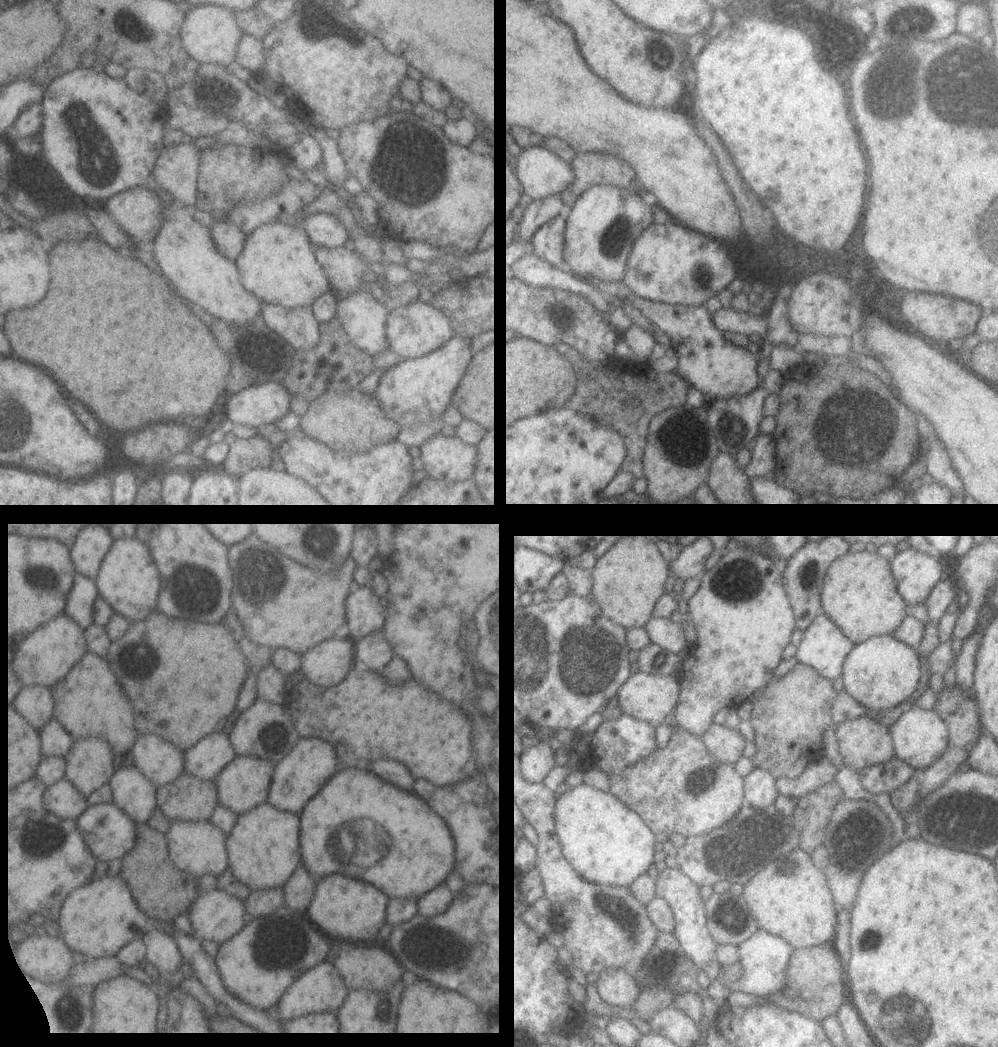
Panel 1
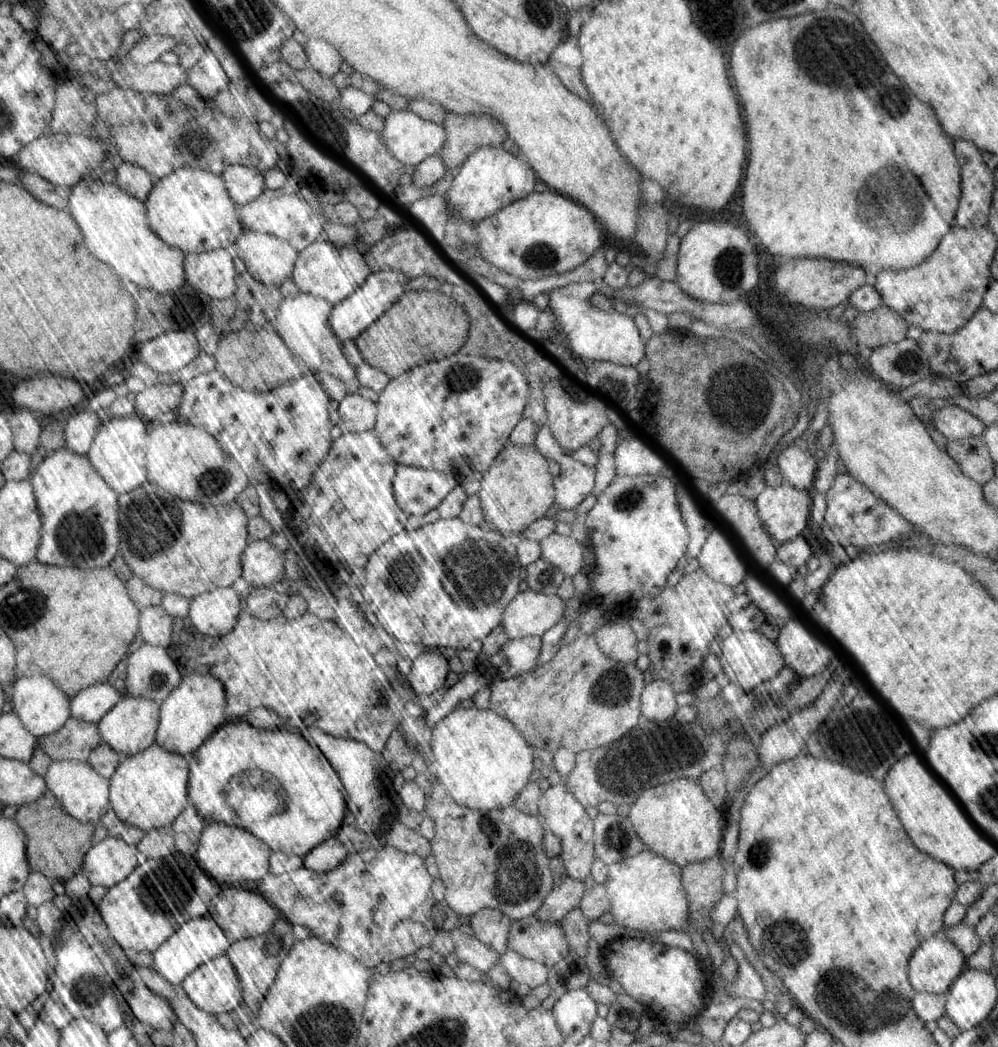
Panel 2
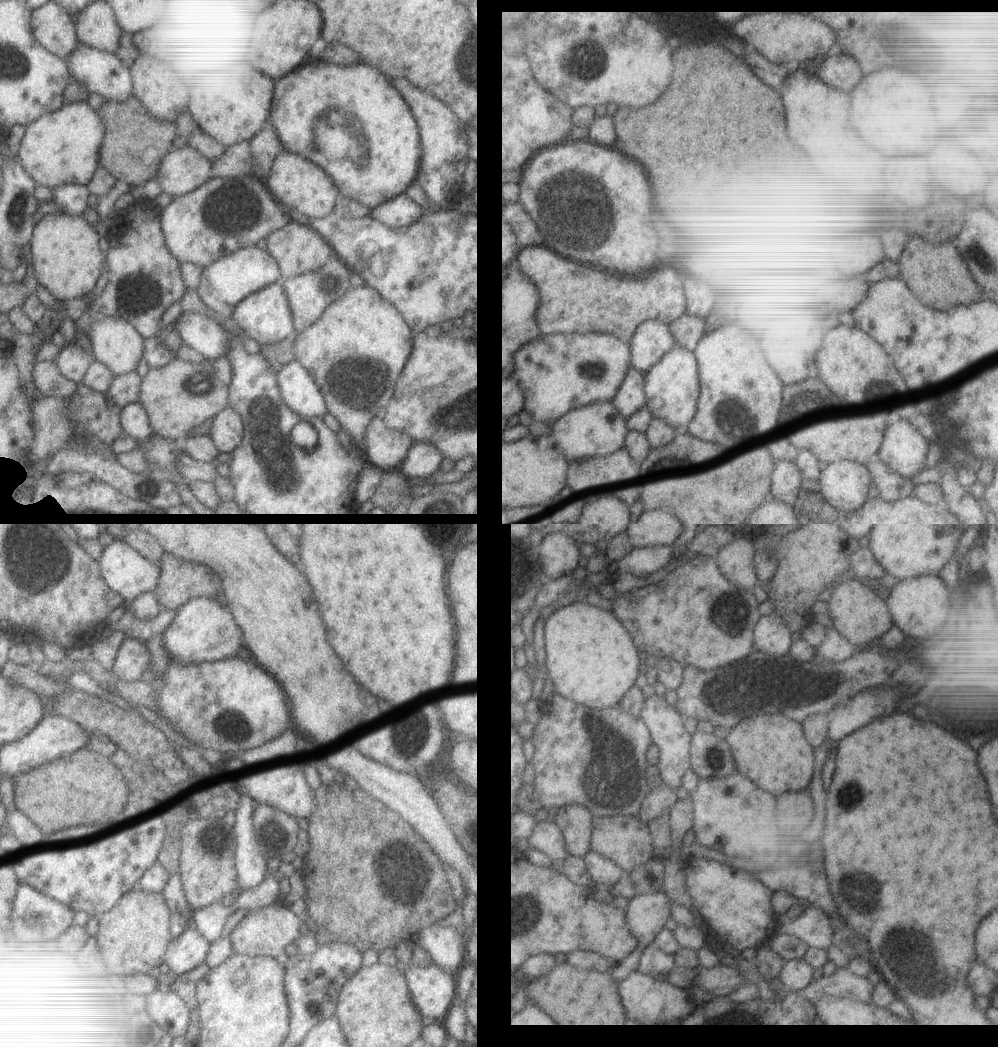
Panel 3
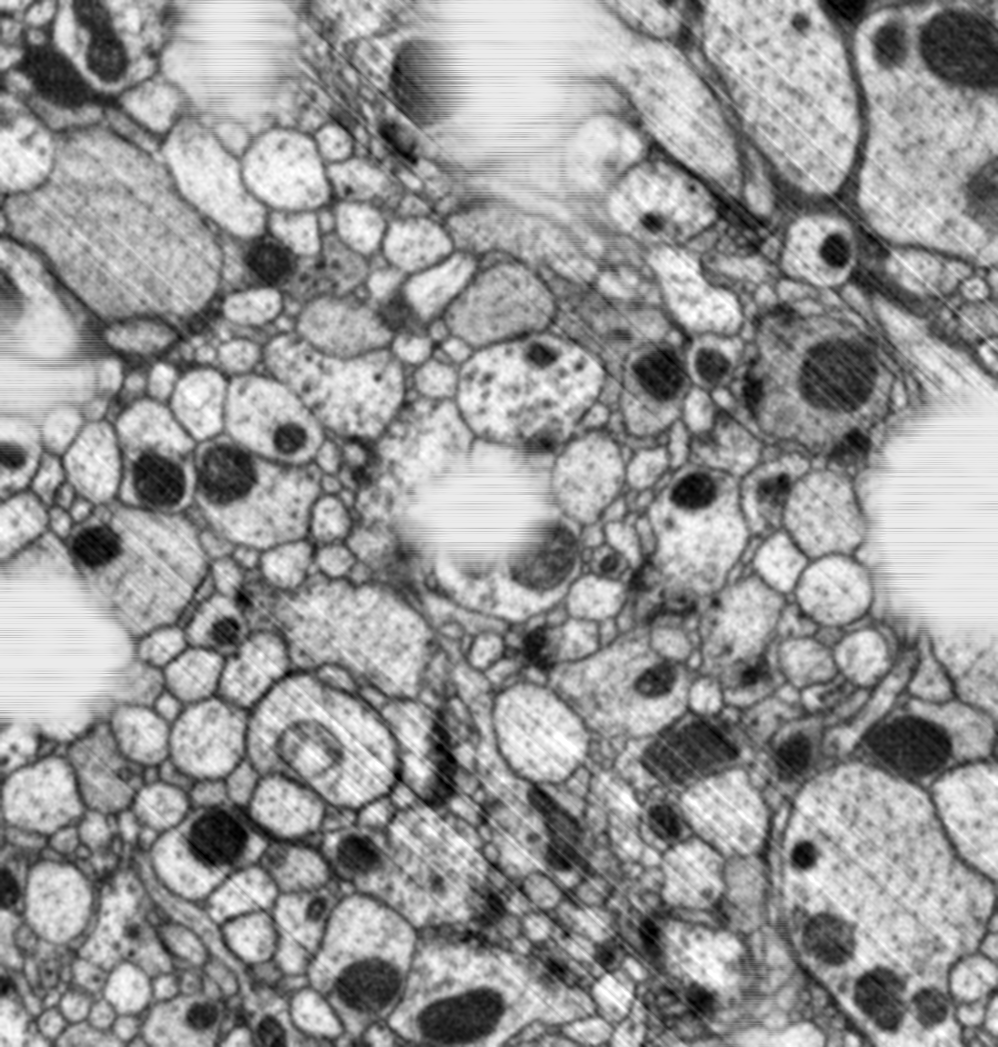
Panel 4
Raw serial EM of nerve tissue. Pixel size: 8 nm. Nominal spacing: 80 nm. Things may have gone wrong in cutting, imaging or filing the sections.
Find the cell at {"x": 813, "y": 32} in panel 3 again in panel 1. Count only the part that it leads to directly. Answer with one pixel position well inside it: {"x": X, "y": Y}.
{"x": 137, "y": 211}

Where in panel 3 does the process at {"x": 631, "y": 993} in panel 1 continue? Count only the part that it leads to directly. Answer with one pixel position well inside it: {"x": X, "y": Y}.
{"x": 575, "y": 823}

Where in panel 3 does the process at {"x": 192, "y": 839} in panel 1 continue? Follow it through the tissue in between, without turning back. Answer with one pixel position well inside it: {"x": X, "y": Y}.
{"x": 156, "y": 85}

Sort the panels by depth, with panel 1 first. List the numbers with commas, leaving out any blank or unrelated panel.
1, 4, 2, 3

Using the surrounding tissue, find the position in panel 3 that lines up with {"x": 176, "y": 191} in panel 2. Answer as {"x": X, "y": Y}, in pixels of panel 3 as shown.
{"x": 883, "y": 91}

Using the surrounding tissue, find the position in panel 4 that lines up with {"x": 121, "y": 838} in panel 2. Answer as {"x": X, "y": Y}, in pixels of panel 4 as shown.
{"x": 176, "y": 780}

